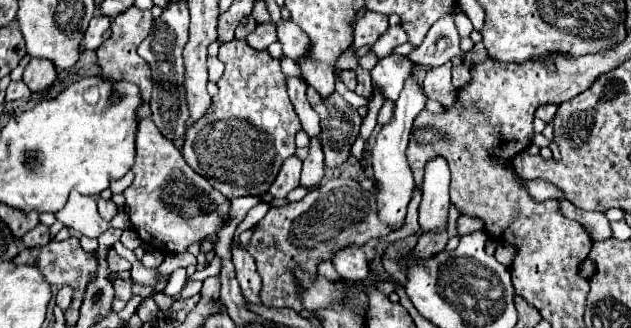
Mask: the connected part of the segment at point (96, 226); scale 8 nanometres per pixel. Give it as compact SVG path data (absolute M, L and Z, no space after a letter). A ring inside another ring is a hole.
M70 192L70 198L66 206L56 212L56 218L70 230L86 236L86 238L98 238L104 230L110 227L122 230L130 229L132 226L128 216L123 211L117 214L117 224L106 222L96 208L96 200L90 196L84 196L80 192Z

